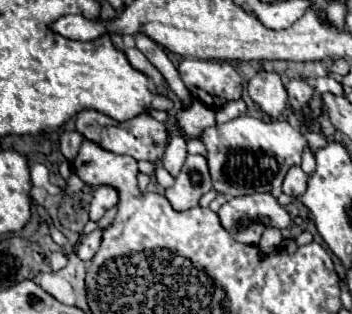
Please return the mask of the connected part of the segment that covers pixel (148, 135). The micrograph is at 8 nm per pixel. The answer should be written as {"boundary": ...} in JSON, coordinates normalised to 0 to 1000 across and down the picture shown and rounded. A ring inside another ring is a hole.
{"boundary":[[[236,350],[219,363],[219,420],[247,446],[293,465],[327,490],[361,490],[384,510],[452,510],[474,465],[474,408],[469,395],[435,382],[423,363],[395,363],[361,389],[327,389],[321,376],[276,357],[276,350]]]}

